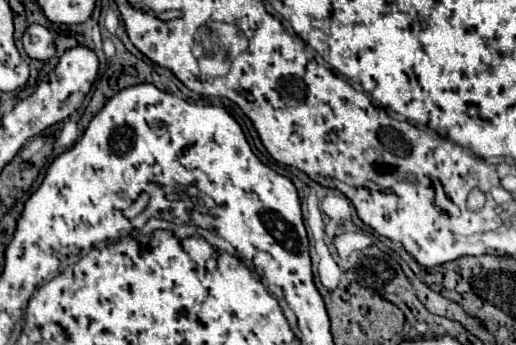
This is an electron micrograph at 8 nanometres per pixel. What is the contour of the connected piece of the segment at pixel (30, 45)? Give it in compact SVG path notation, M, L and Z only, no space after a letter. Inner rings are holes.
M29 25L23 33L23 49L31 59L47 61L55 55L53 35L43 25Z

